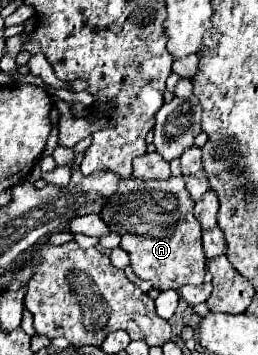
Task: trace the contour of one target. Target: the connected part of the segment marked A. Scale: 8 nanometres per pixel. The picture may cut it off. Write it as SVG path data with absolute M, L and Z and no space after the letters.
M181 176L153 182L123 178L117 194L109 198L99 216L121 236L121 248L129 252L133 272L151 280L153 288L179 290L185 284L203 284L207 262L201 246L201 224L193 216L193 200Z

